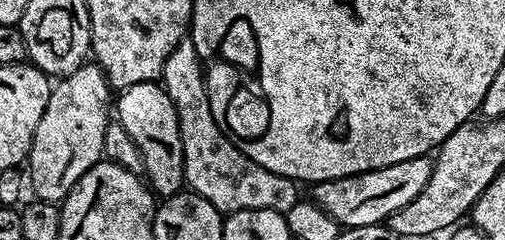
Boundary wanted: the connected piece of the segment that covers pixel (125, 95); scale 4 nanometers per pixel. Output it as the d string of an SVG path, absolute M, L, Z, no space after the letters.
M154 81L137 83L122 90L117 97L117 119L141 151L143 173L150 188L160 198L174 197L185 185L185 151L181 147L177 107L173 107L173 99L169 99L167 90Z

